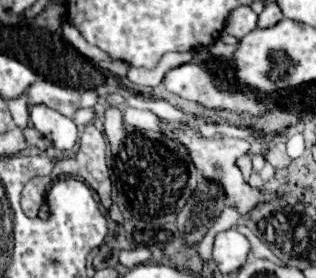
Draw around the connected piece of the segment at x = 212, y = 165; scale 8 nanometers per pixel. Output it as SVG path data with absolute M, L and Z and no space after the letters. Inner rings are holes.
M194 129L186 131L184 135L174 135L174 133L166 131L166 135L178 139L180 143L184 143L184 145L188 147L190 157L192 157L194 165L198 167L198 171L200 171L206 179L220 183L220 185L224 187L224 191L226 191L226 203L228 203L228 205L236 205L242 215L244 215L246 211L250 211L252 207L256 207L258 203L264 203L264 201L272 201L272 199L274 199L272 195L264 195L262 191L252 189L252 187L242 179L242 173L240 173L240 169L236 167L236 159L242 157L242 155L248 151L248 147L250 147L248 141L244 141L244 139L228 139L228 137L206 139L206 137L202 137L202 135L200 135L198 131L194 131Z

